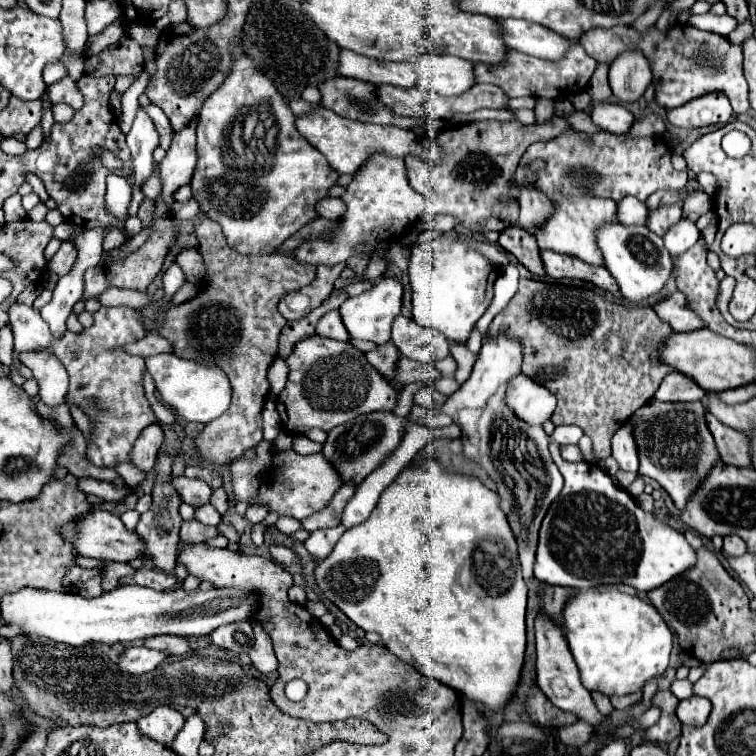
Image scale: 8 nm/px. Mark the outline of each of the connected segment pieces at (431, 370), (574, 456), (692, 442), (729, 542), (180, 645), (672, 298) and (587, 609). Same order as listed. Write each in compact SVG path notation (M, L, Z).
M401 357L399 365L395 365L395 381L399 381L401 385L423 381L429 387L433 387L437 379L439 379L439 371L435 369L435 365L411 361L409 357Z
M562 445L560 447L561 457L565 461L583 461L583 453L579 449L579 445Z
M651 399L651 403L639 407L629 417L629 423L633 425L633 439L639 453L639 473L655 479L669 493L673 503L683 509L711 465L719 461L719 453L705 423L703 403L665 403Z
M727 535L725 545L723 545L723 553L729 557L741 557L747 553L747 543L737 535Z
M159 635L159 637L151 637L145 639L145 647L149 649L157 649L169 655L189 655L193 653L189 641L185 637L173 637L173 635Z
M675 291L675 293L663 297L661 301L657 301L653 309L677 333L685 333L685 331L693 331L693 329L705 327L703 321L695 313L691 313L691 309L685 303L683 293L679 293L679 291Z
M581 591L575 597L571 597L571 601L567 601L563 617L565 617L565 639L579 667L581 683L589 691L601 691L607 697L629 695L643 689L643 685L651 677L659 677L665 673L669 665L669 653L673 647L673 635L665 625L663 617L659 615L659 611L649 601L621 591L603 591L603 593Z

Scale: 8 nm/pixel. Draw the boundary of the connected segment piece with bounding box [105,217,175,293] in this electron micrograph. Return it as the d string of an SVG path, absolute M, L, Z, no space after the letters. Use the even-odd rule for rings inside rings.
M171 217L155 219L153 227L155 229L149 239L133 255L129 255L123 263L113 263L105 269L111 285L143 293L147 291L149 283L161 271L163 259L175 241L175 225Z

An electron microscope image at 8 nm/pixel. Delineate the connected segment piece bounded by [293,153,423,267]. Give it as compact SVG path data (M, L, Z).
M373 153L369 161L353 175L353 181L347 185L343 193L343 203L345 203L345 213L339 217L339 227L337 229L327 229L323 231L317 239L313 241L303 241L295 251L295 261L307 263L307 265L339 265L345 263L351 255L357 253L357 247L363 243L375 243L375 241L393 241L397 235L405 235L405 231L423 215L423 195L415 193L407 181L407 167L403 159L387 157L387 153Z

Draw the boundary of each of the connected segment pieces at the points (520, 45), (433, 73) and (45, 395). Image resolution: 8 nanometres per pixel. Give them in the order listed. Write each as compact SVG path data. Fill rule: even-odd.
M499 19L497 23L501 25L501 39L509 49L533 57L559 61L569 45L569 39L553 33L551 29L539 23L535 25L523 19Z
M419 55L409 61L417 73L417 87L437 95L461 95L475 85L473 63L453 55Z
M31 351L19 355L19 359L33 371L33 379L39 385L39 399L47 403L49 407L57 407L65 403L67 395L67 373L63 371L63 365L47 353L47 351Z

